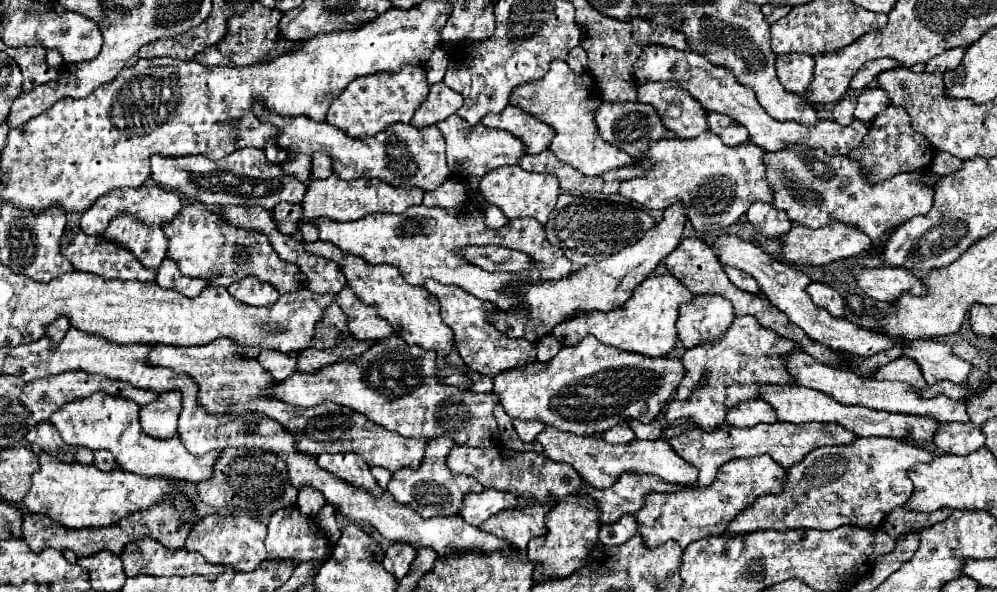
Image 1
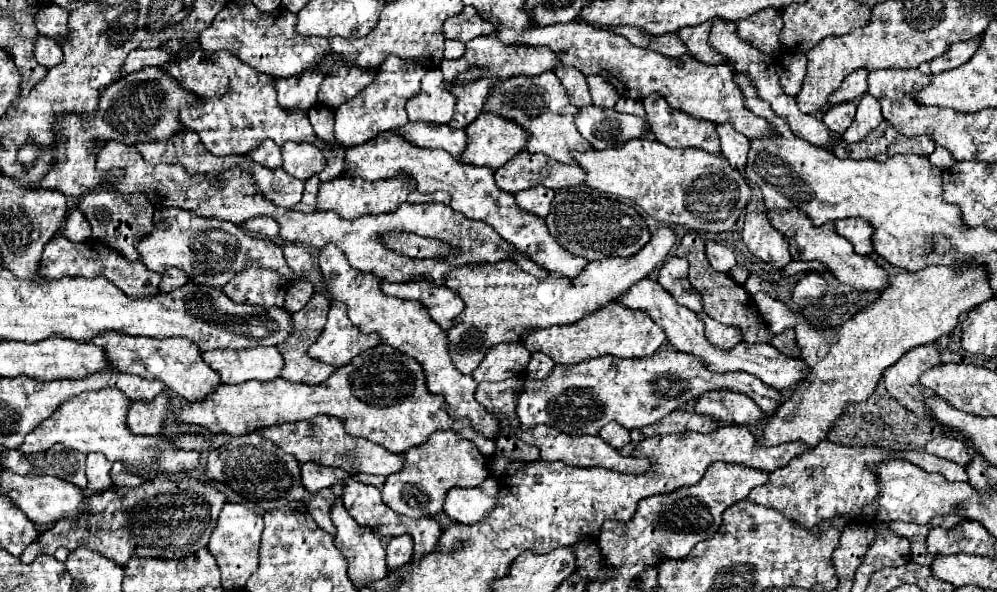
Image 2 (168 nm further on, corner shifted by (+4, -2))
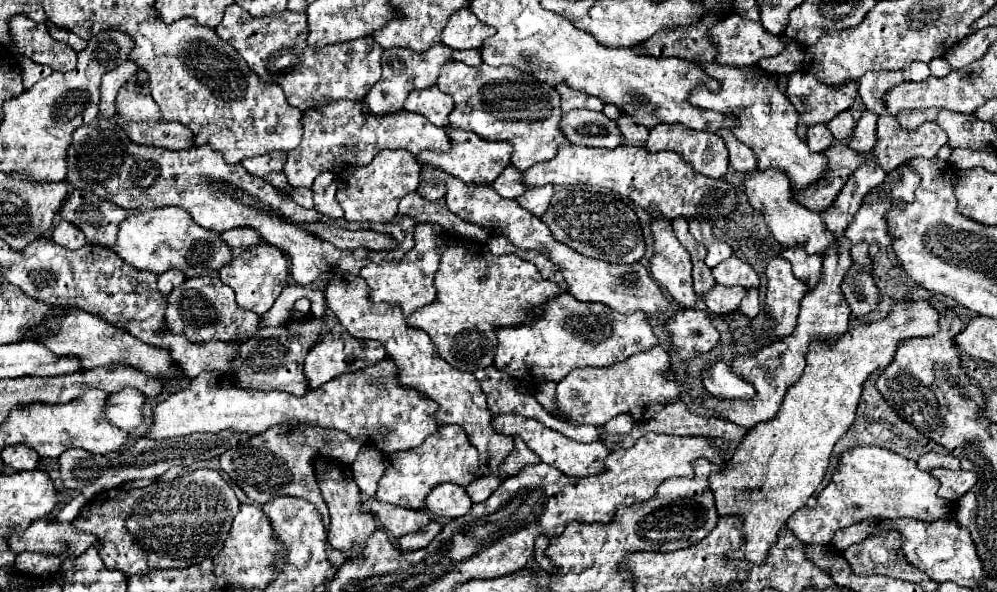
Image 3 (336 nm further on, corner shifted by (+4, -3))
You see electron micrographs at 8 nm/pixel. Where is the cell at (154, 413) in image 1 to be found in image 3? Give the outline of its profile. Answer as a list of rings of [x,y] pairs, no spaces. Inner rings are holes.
[[[123,389],[119,393],[113,393],[107,403],[107,419],[117,425],[119,429],[131,433],[135,431],[143,421],[143,405],[147,403],[147,397],[141,395],[137,389]]]

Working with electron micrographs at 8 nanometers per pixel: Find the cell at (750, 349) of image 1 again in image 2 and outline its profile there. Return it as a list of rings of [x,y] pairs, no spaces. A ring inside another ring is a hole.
[[[699,312],[697,316],[703,320],[703,324],[705,324],[705,336],[707,336],[707,340],[711,344],[727,350],[727,348],[731,348],[731,346],[735,346],[735,344],[741,342],[741,334],[735,328],[729,328],[729,326],[723,326],[723,324],[715,322],[705,312]]]

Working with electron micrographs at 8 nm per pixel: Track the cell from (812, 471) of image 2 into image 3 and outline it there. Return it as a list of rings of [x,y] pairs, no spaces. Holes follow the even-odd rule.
[[[931,469],[929,471],[933,477],[939,479],[941,489],[939,497],[945,497],[949,501],[957,501],[961,495],[965,495],[977,481],[975,473],[971,471],[949,471],[949,469]]]

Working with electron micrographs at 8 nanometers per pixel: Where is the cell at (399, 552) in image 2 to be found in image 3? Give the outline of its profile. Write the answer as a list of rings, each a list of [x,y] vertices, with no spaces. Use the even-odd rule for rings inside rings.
[[[431,521],[425,529],[421,529],[421,531],[417,531],[417,533],[411,533],[411,535],[405,535],[405,537],[399,537],[399,539],[397,539],[399,551],[413,551],[413,549],[427,547],[429,541],[431,541],[439,531],[441,531],[441,523]]]

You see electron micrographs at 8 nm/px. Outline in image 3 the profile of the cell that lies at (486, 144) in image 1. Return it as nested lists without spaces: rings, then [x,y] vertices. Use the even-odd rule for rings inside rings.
[[[333,101],[321,109],[303,113],[303,139],[301,145],[287,153],[285,175],[293,187],[311,187],[315,177],[323,171],[351,171],[369,165],[373,157],[383,149],[405,149],[413,155],[421,151],[443,153],[451,149],[451,141],[445,129],[425,121],[421,115],[409,111],[391,113],[385,117],[373,117],[365,103]]]

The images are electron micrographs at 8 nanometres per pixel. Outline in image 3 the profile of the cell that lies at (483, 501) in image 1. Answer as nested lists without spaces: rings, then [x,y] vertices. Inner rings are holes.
[[[443,483],[437,485],[429,495],[427,495],[427,509],[439,517],[449,517],[457,519],[469,513],[473,507],[471,497],[467,495],[465,487],[455,485],[455,483]]]

